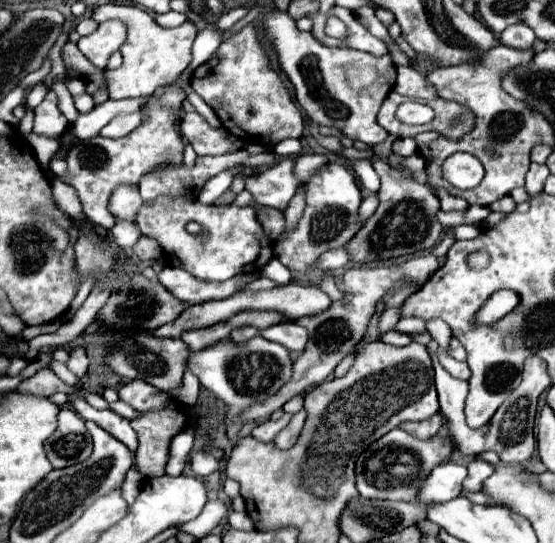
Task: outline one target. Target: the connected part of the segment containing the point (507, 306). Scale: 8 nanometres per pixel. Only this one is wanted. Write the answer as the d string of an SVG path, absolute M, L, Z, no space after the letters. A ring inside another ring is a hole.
M500 289L494 295L486 299L486 303L480 307L480 311L474 317L476 325L492 325L500 321L506 313L510 313L518 305L518 295L510 289Z

